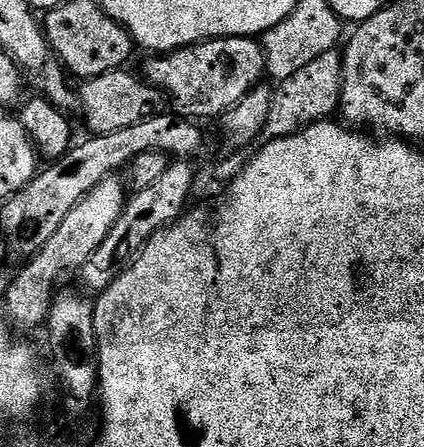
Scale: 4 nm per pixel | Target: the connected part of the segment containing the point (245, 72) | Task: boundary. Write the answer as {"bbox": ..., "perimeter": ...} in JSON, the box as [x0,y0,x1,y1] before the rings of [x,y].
{"bbox":[140,37,267,120],"perimeter":[[[257,37],[253,38],[209,38],[195,46],[169,50],[166,54],[154,54],[140,69],[146,83],[162,91],[181,118],[203,120],[221,119],[250,90],[255,90],[267,73],[265,50]]]}

